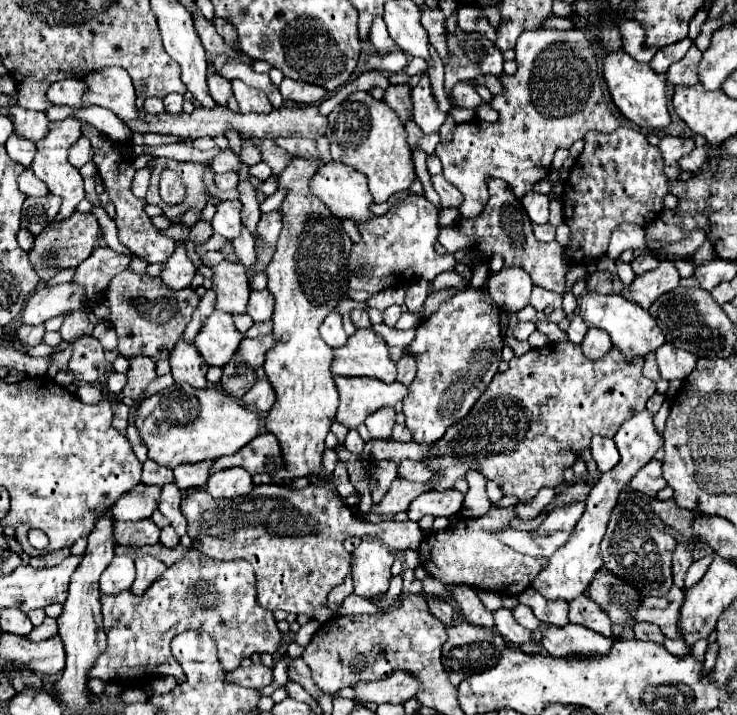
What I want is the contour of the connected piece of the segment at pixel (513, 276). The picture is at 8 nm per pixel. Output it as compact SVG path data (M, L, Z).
M503 267L487 281L491 299L505 311L521 311L529 305L533 281L521 267Z

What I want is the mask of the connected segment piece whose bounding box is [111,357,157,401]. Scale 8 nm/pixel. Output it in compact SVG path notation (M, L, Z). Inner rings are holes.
M133 357L127 377L129 377L129 385L121 393L111 395L111 401L121 401L125 397L131 397L133 401L143 399L147 385L157 379L155 363L149 357Z

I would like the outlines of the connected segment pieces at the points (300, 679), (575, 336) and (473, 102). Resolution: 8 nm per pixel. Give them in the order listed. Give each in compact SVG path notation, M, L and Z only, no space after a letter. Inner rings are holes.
M301 657L295 659L295 661L291 661L291 659L285 659L285 661L287 661L287 667L289 667L289 681L291 681L291 679L297 681L311 697L319 699L319 697L323 695L323 691L313 683L311 673L309 673L309 667L305 665L305 661L303 661Z
M573 313L573 315L571 315L571 325L569 325L569 329L567 329L569 341L581 343L583 337L585 337L585 333L587 333L587 329L589 329L589 327L587 327L585 321L581 319L581 315L579 315L579 313Z
M457 83L453 87L453 97L455 97L455 103L465 109L475 109L475 107L483 105L483 99L469 83Z

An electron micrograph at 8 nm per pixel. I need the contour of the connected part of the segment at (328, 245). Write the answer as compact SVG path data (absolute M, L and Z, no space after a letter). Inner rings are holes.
M295 157L293 165L279 175L279 183L287 183L289 193L281 203L283 231L273 259L265 269L269 277L267 289L275 299L273 335L275 339L289 335L285 343L277 341L273 349L269 349L263 365L267 379L273 383L277 393L277 401L265 417L265 427L281 441L281 451L287 461L287 469L271 473L275 483L321 471L321 455L325 449L323 441L339 405L335 381L329 371L333 349L321 341L319 325L331 311L337 309L339 301L349 295L347 261L353 243L341 221L325 209L325 203L321 203L319 197L311 195L307 183L315 171L317 161Z

